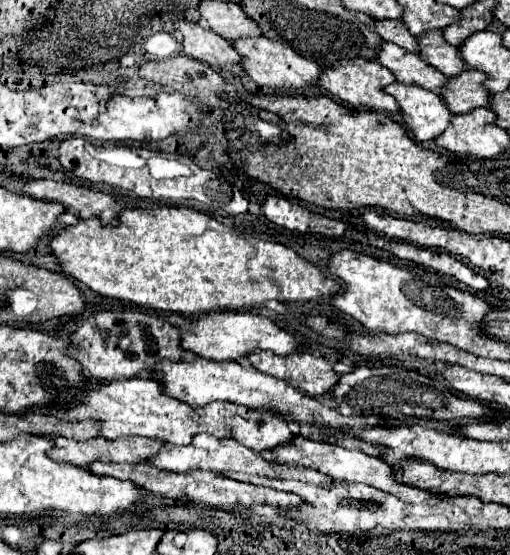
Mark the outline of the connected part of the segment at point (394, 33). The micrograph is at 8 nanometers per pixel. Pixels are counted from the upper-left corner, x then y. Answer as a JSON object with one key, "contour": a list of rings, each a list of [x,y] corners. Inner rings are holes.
{"contour":[[[376,20],[376,32],[386,42],[394,42],[408,52],[420,54],[420,50],[416,50],[416,38],[412,34],[408,34],[408,28],[404,28],[404,24],[400,20]]]}

